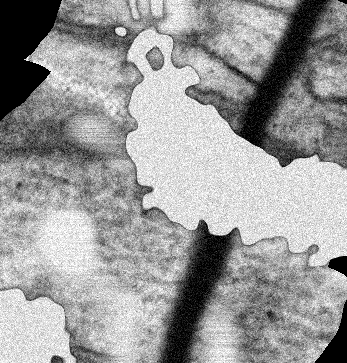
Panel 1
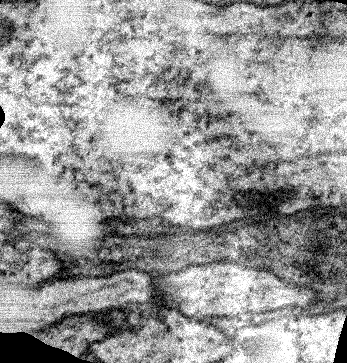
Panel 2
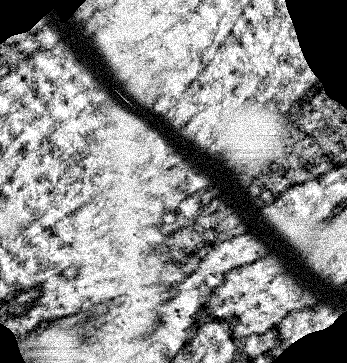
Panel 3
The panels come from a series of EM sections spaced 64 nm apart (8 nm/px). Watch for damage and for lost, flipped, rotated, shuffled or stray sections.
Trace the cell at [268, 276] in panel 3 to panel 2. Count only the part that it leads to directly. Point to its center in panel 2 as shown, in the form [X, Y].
[167, 341]

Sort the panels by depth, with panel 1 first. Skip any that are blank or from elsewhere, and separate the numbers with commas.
1, 3, 2

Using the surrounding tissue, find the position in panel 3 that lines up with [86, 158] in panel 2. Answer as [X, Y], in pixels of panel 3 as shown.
[92, 229]

